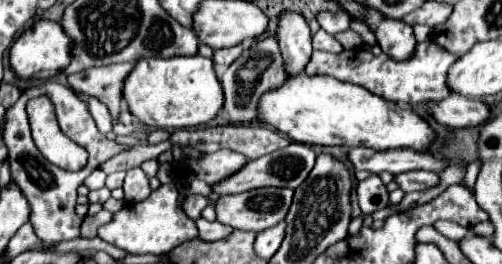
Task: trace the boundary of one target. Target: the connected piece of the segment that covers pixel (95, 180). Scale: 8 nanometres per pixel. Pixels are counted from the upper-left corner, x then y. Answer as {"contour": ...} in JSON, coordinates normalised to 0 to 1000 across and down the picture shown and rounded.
{"contour":[[[191,636],[191,644],[167,682],[167,697],[171,697],[179,720],[191,720],[191,712],[203,712],[203,705],[207,705],[207,682],[211,682],[211,659],[207,659],[199,636]]]}

